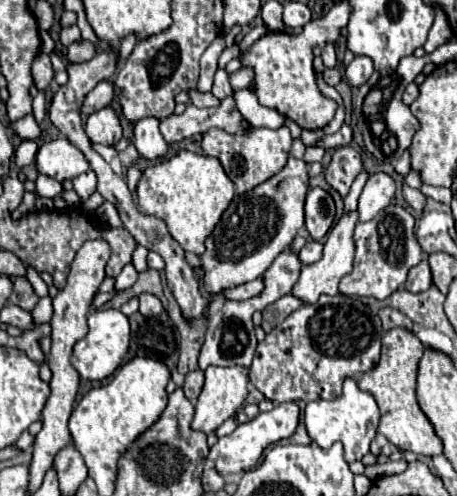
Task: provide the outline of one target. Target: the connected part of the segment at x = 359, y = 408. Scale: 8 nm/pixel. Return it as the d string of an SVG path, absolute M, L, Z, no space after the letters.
M354 379L344 381L344 391L338 399L310 401L304 409L304 423L310 439L316 441L322 449L328 449L334 441L340 441L344 445L344 459L348 463L360 461L368 453L370 441L376 435L378 421L380 421L380 409L376 405L374 395L362 391Z

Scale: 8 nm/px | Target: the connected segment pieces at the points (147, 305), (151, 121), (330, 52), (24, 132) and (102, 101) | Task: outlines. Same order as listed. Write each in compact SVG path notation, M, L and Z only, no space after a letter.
M144 293L144 295L138 297L138 301L140 301L140 309L138 309L138 311L140 311L144 317L156 317L156 315L160 315L162 303L160 303L158 297L154 297L154 295L150 295L150 293Z
M154 117L138 119L138 123L134 123L134 145L138 153L150 161L166 155L168 151L168 143L164 141L158 125L160 121Z
M327 43L322 50L321 58L326 68L333 68L337 63L335 47L333 43Z
M26 115L24 119L18 119L12 123L12 129L22 137L22 139L38 139L38 123L34 115Z
M110 79L100 81L100 83L86 95L86 99L84 99L84 103L82 103L82 113L84 113L84 115L90 115L90 113L94 113L94 111L98 111L98 109L102 109L102 107L106 107L106 105L110 105L112 99L114 99L114 83L112 83Z

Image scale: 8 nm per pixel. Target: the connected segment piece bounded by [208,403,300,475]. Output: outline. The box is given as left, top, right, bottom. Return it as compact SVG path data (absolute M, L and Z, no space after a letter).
M276 403L276 407L268 413L260 413L256 419L244 423L244 425L238 425L234 429L232 435L226 435L226 437L220 437L216 445L210 447L210 453L208 453L208 459L214 461L214 467L220 475L232 475L232 473L244 473L248 469L252 469L262 451L268 447L268 445L274 445L278 443L280 439L286 439L290 437L294 431L296 431L296 425L298 425L298 405L296 403Z

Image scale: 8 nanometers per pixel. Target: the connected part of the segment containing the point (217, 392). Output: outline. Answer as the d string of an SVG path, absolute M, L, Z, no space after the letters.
M208 367L206 369L206 381L202 387L202 393L196 401L194 407L194 421L192 421L192 429L194 431L202 431L202 433L212 433L216 431L228 417L232 417L238 409L244 407L244 399L248 395L248 371L244 367Z

